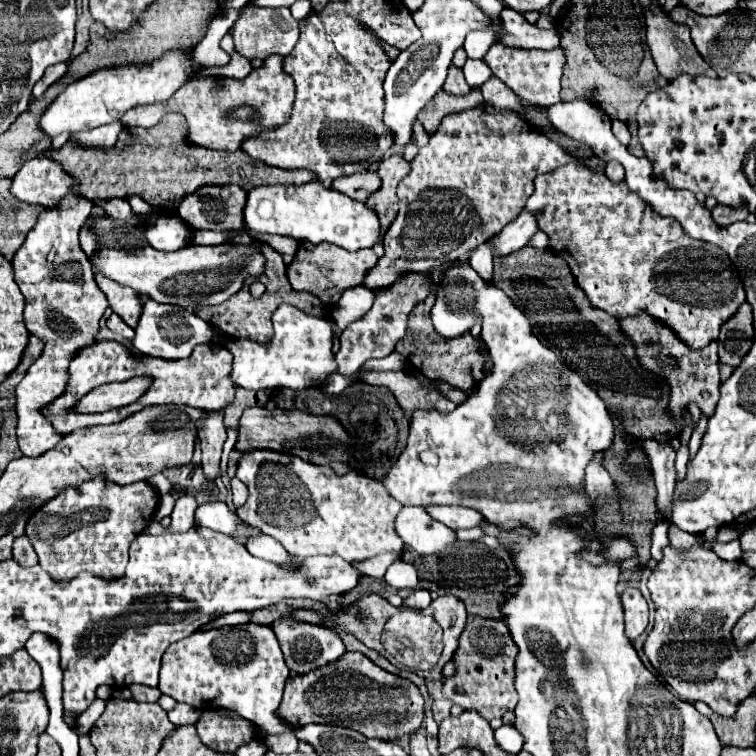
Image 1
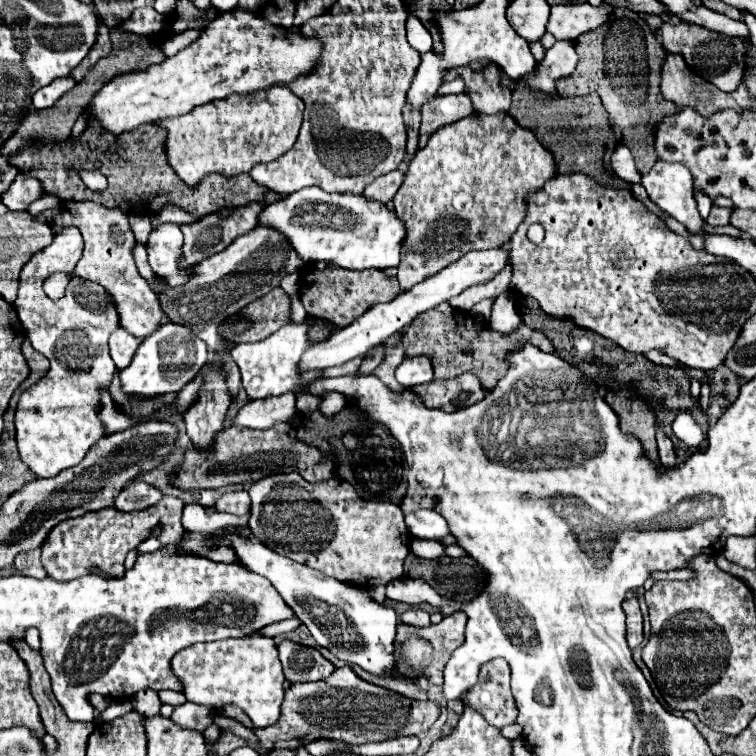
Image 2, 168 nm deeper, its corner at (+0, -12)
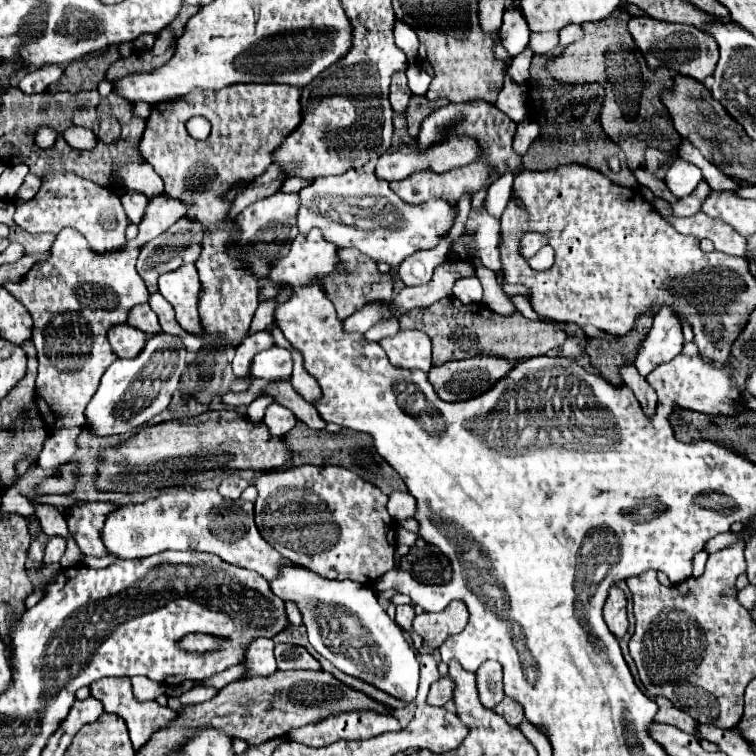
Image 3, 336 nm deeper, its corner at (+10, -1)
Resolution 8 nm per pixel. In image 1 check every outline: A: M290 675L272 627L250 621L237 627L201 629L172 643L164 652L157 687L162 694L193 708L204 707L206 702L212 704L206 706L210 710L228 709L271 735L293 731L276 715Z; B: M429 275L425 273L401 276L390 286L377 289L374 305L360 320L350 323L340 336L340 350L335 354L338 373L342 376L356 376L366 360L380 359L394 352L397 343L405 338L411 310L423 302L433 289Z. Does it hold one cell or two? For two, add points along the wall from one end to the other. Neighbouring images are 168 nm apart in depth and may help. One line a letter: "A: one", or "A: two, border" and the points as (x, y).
A: one
B: one

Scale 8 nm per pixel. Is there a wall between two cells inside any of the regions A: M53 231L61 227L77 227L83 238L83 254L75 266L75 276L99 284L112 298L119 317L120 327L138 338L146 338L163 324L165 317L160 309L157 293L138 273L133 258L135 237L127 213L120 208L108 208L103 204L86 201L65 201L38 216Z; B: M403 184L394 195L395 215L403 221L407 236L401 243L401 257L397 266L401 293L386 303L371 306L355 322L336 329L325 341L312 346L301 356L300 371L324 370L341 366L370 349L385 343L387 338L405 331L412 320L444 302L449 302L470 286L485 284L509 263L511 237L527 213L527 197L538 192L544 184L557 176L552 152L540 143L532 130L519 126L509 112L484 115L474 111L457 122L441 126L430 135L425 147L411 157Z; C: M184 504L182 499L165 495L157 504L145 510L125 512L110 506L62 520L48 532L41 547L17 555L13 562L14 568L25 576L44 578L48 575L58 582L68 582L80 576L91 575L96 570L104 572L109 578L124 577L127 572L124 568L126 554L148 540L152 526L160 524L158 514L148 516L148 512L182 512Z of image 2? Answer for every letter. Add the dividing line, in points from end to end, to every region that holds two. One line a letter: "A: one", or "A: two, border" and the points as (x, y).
A: one
B: two, border (507, 246), (505, 244), (488, 249), (471, 249), (446, 267), (401, 291)
C: two, border (41, 547), (40, 562), (47, 574)

